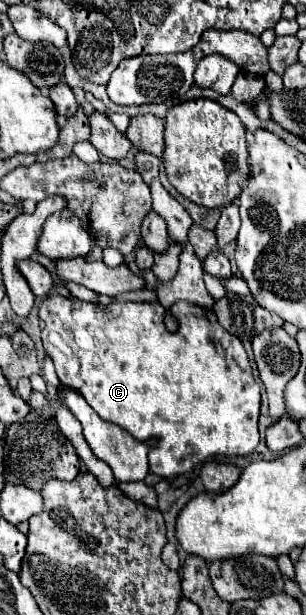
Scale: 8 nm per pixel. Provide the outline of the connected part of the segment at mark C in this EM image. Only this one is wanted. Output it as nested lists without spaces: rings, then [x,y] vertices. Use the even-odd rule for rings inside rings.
[[[50,295],[48,299],[42,301],[40,305],[40,319],[46,323],[46,327],[42,329],[42,343],[44,343],[44,351],[46,355],[52,359],[54,367],[56,367],[56,375],[60,379],[62,385],[78,389],[84,399],[88,401],[88,405],[104,419],[110,423],[120,425],[122,429],[126,429],[134,439],[144,441],[148,437],[158,437],[158,445],[152,447],[152,451],[148,453],[148,461],[150,461],[150,471],[162,477],[170,477],[170,475],[180,475],[190,471],[196,463],[206,461],[208,457],[214,455],[250,455],[254,453],[254,449],[258,447],[258,413],[260,413],[260,387],[256,385],[254,377],[252,377],[252,367],[250,361],[246,357],[246,351],[240,347],[242,343],[238,339],[232,337],[224,337],[220,339],[218,335],[218,321],[216,315],[210,309],[198,307],[188,303],[188,313],[182,313],[178,309],[178,305],[166,309],[162,305],[154,305],[154,303],[112,303],[108,305],[108,311],[98,311],[90,301],[80,301],[74,297],[60,297],[60,295]],[[168,313],[174,313],[174,317],[180,323],[178,333],[170,333],[164,325],[164,317]]]

